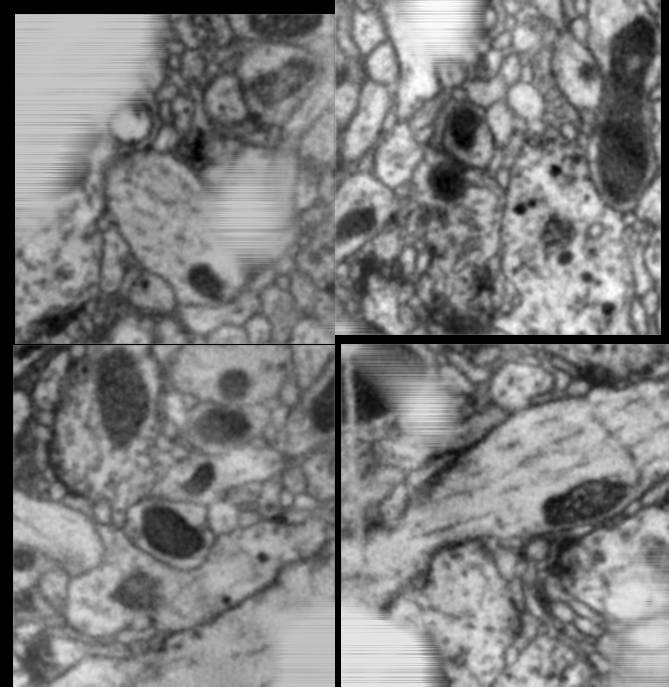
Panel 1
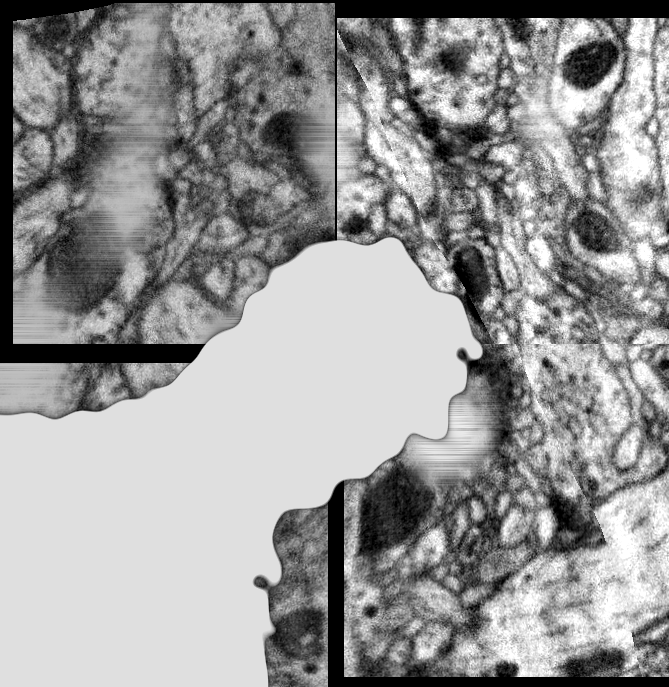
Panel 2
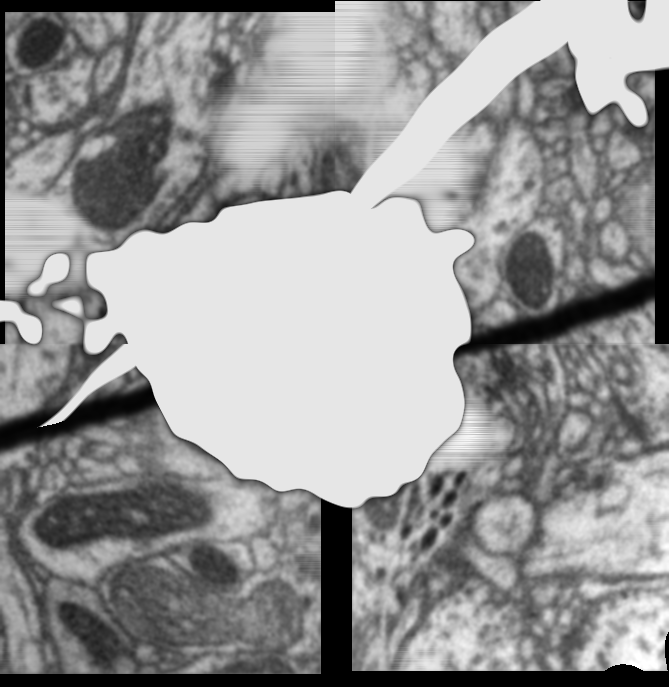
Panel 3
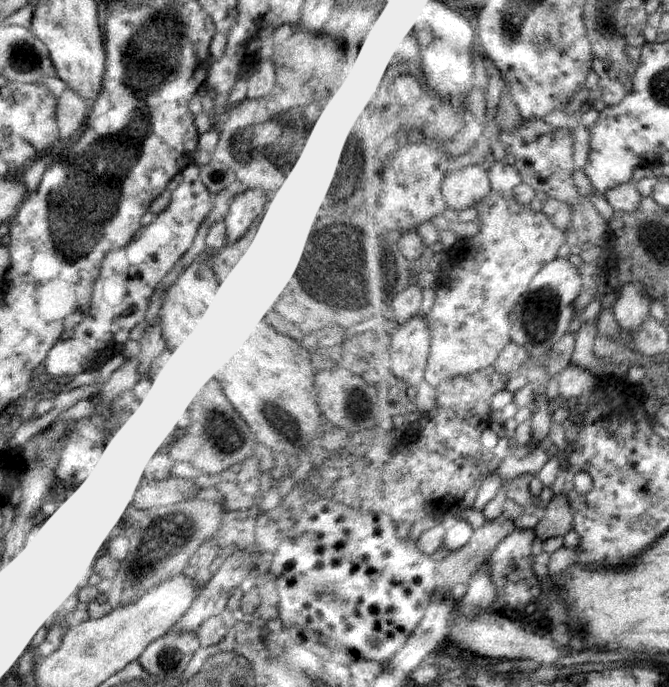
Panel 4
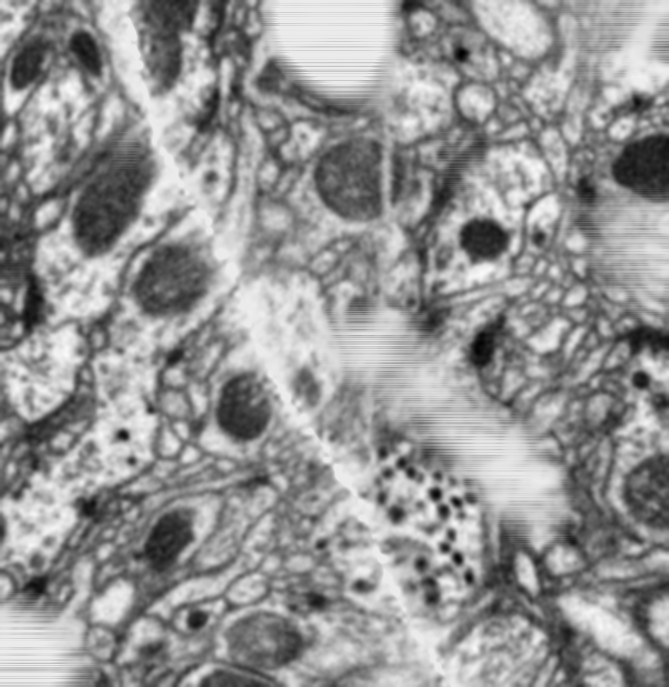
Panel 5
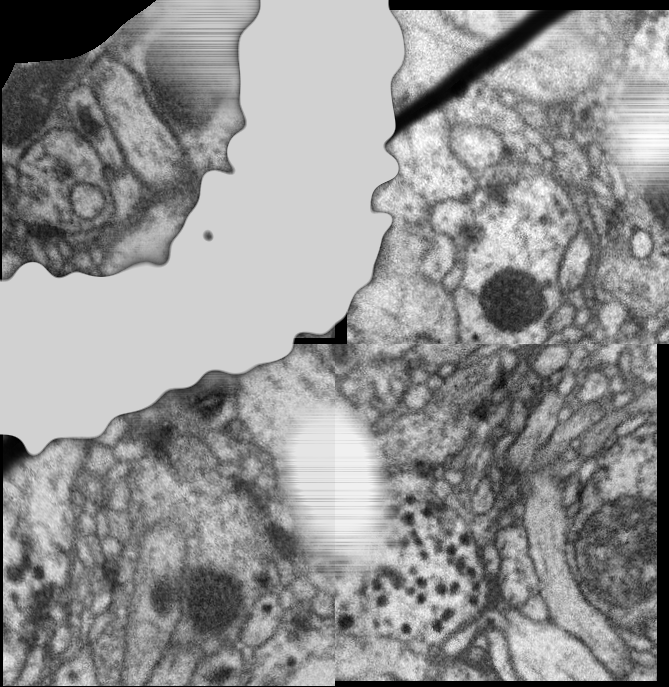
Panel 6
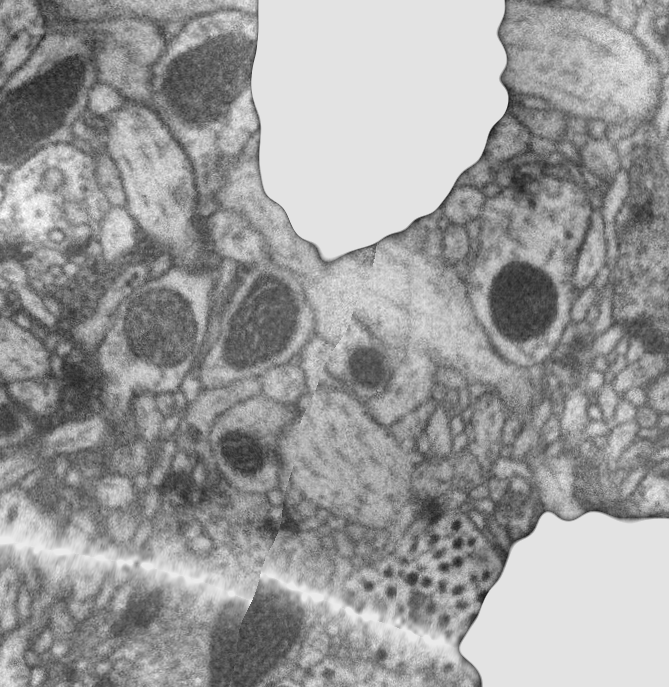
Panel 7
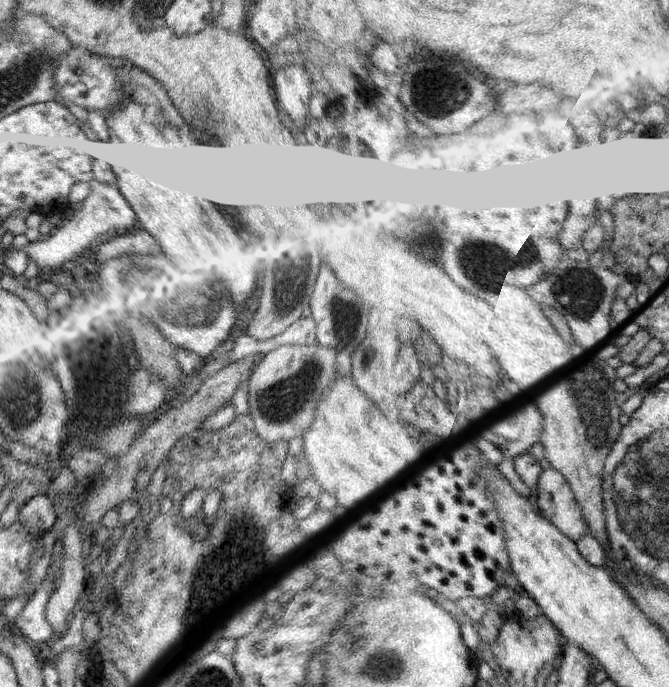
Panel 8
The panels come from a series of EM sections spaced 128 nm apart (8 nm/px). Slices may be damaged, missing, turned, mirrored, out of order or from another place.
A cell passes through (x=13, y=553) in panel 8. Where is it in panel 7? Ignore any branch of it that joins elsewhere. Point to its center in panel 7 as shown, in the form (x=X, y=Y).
(x=4, y=600)

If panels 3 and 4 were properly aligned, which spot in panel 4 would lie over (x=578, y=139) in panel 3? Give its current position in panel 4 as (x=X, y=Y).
(x=564, y=190)

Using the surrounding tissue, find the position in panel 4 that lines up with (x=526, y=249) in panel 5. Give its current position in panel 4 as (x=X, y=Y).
(x=532, y=329)

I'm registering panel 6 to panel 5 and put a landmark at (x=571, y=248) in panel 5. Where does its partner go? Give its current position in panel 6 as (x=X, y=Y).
(x=597, y=310)

